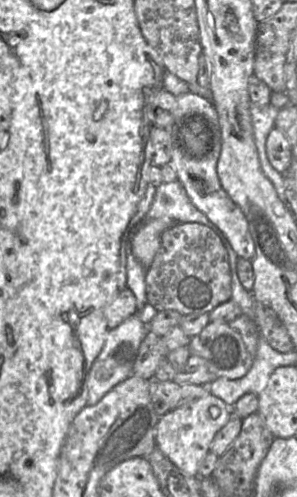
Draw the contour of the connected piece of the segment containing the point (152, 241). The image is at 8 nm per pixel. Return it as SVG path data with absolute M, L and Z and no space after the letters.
M169 218L154 219L146 224L140 223L131 239L131 248L139 262L148 269L152 264L161 243L161 235L175 223Z

